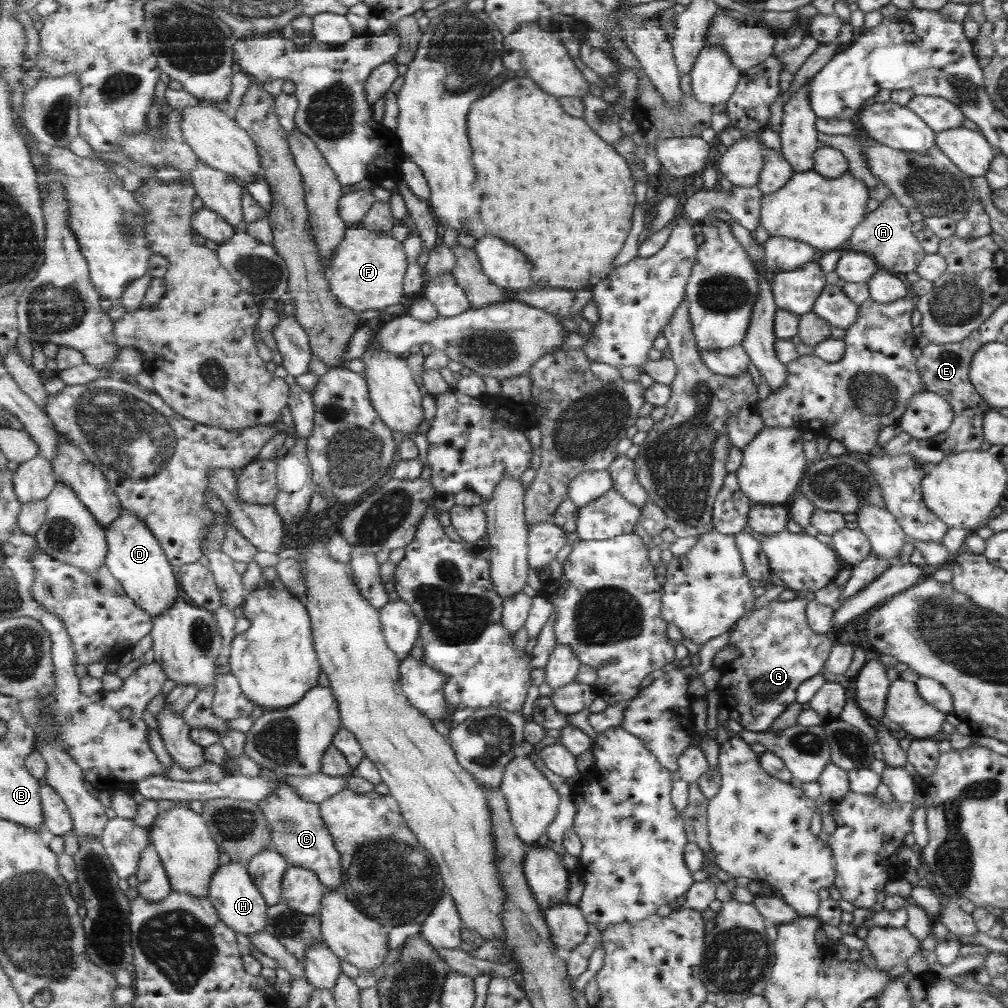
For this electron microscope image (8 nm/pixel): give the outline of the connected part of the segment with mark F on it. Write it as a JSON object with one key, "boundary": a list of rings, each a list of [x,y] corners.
{"boundary":[[[364,222],[348,228],[346,240],[340,244],[330,269],[331,288],[339,300],[356,312],[382,311],[388,306],[405,304],[409,300],[405,290],[410,261],[404,241],[396,240],[391,232],[368,230]]]}

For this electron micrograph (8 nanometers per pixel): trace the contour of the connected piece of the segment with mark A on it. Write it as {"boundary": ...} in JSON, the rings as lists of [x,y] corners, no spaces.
{"boundary":[[[888,197],[885,201],[880,201],[875,210],[866,213],[864,220],[854,227],[847,247],[854,252],[870,255],[878,263],[879,269],[893,274],[911,273],[919,268],[918,262],[926,256],[920,242],[912,234],[912,223],[907,208],[896,197]]]}

